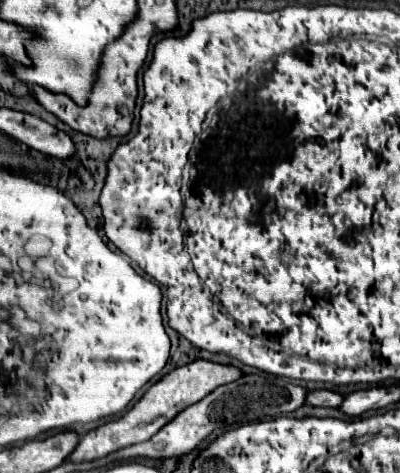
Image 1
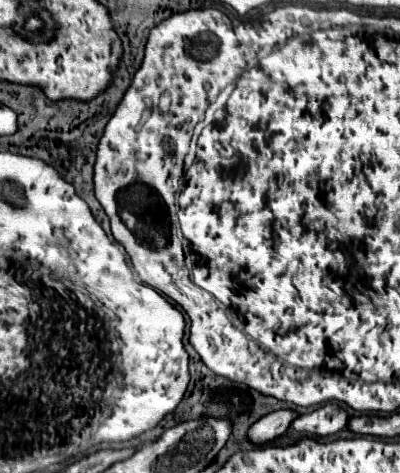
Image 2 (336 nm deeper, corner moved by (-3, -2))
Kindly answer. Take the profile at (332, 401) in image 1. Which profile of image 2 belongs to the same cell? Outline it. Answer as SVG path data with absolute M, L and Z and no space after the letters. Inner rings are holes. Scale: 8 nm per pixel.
M282 408L282 410L276 410L276 412L270 412L266 414L264 418L260 418L248 432L250 440L254 444L264 444L264 442L270 442L274 438L278 438L280 434L284 434L292 420L296 420L300 414L296 410L290 410L290 408Z

